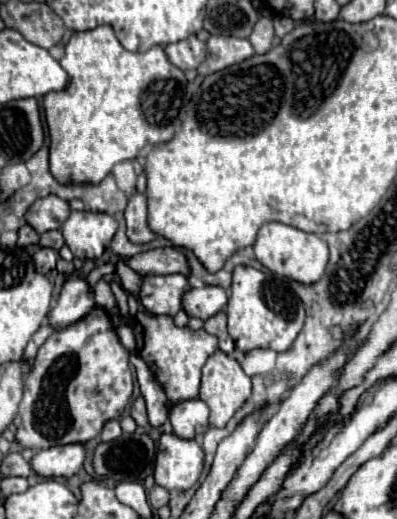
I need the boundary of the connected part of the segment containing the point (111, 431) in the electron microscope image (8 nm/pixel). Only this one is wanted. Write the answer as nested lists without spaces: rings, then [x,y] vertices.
[[[119,420],[108,421],[102,429],[101,440],[102,442],[113,442],[117,440],[122,434],[122,428],[120,426]]]

